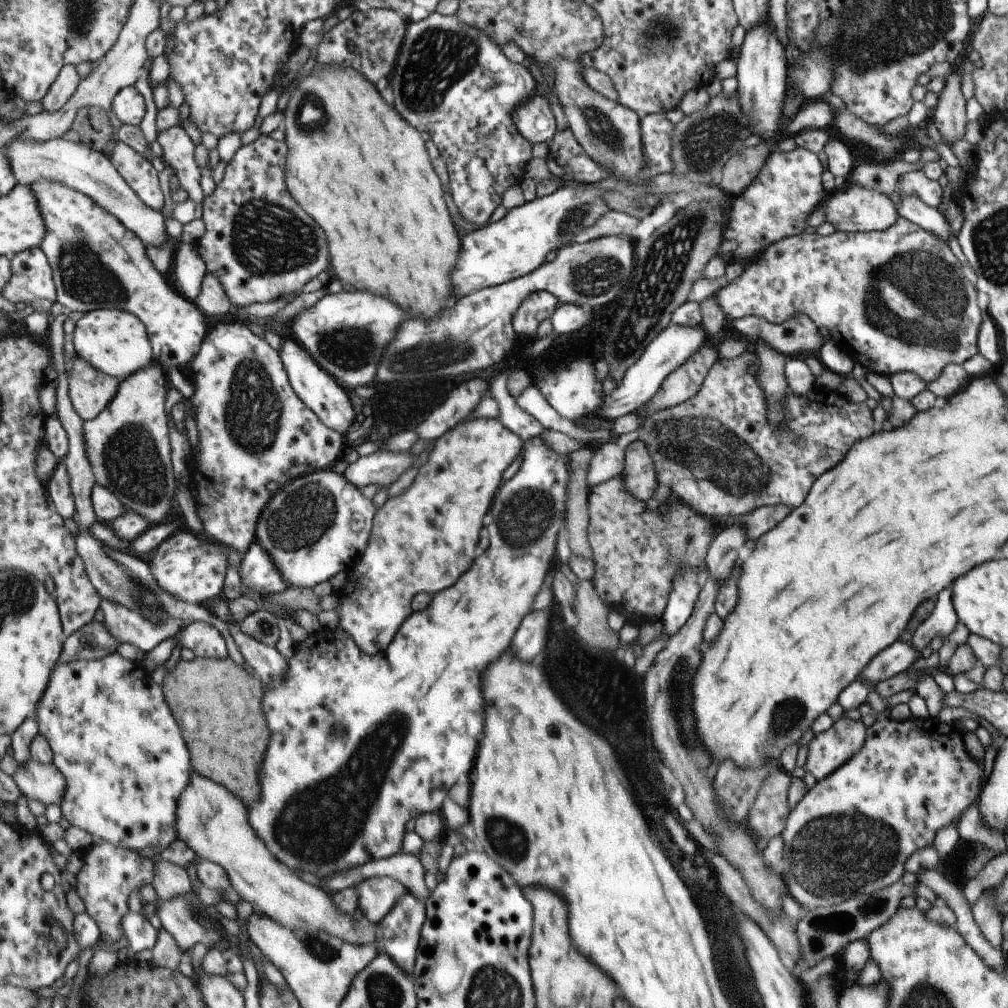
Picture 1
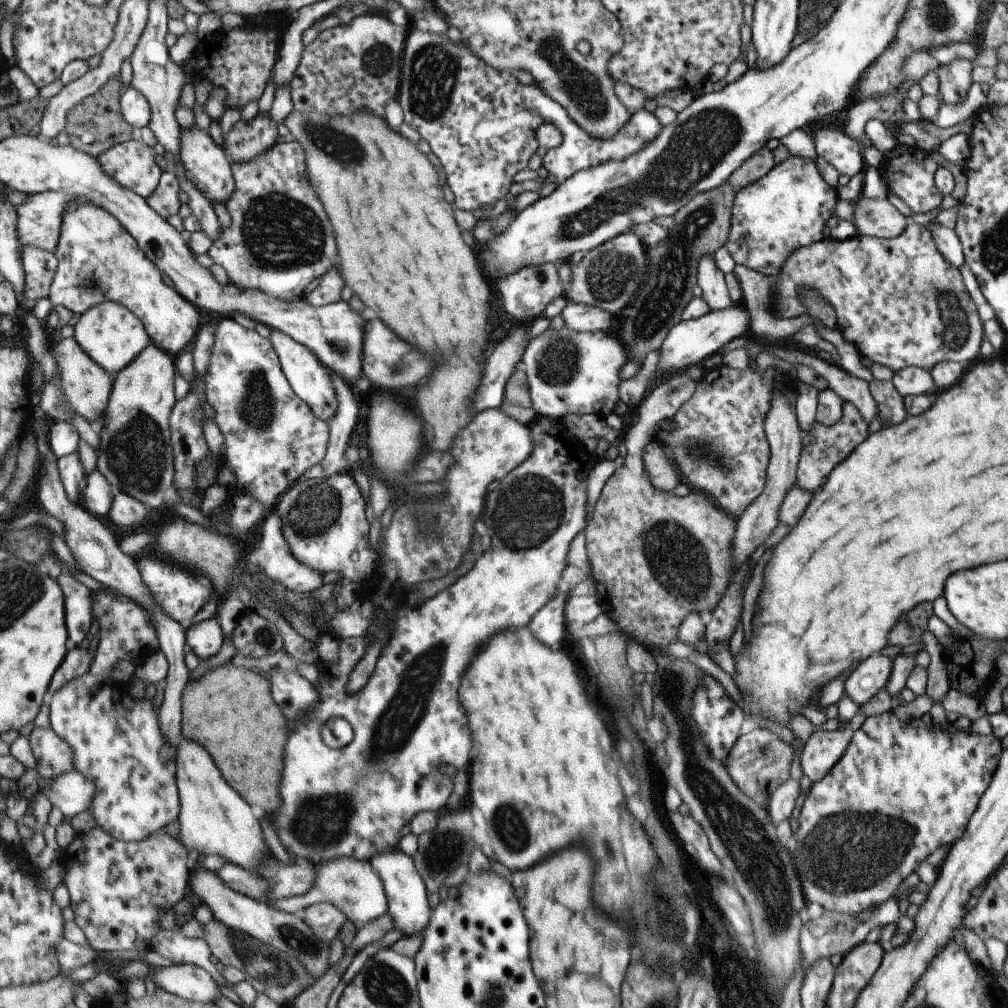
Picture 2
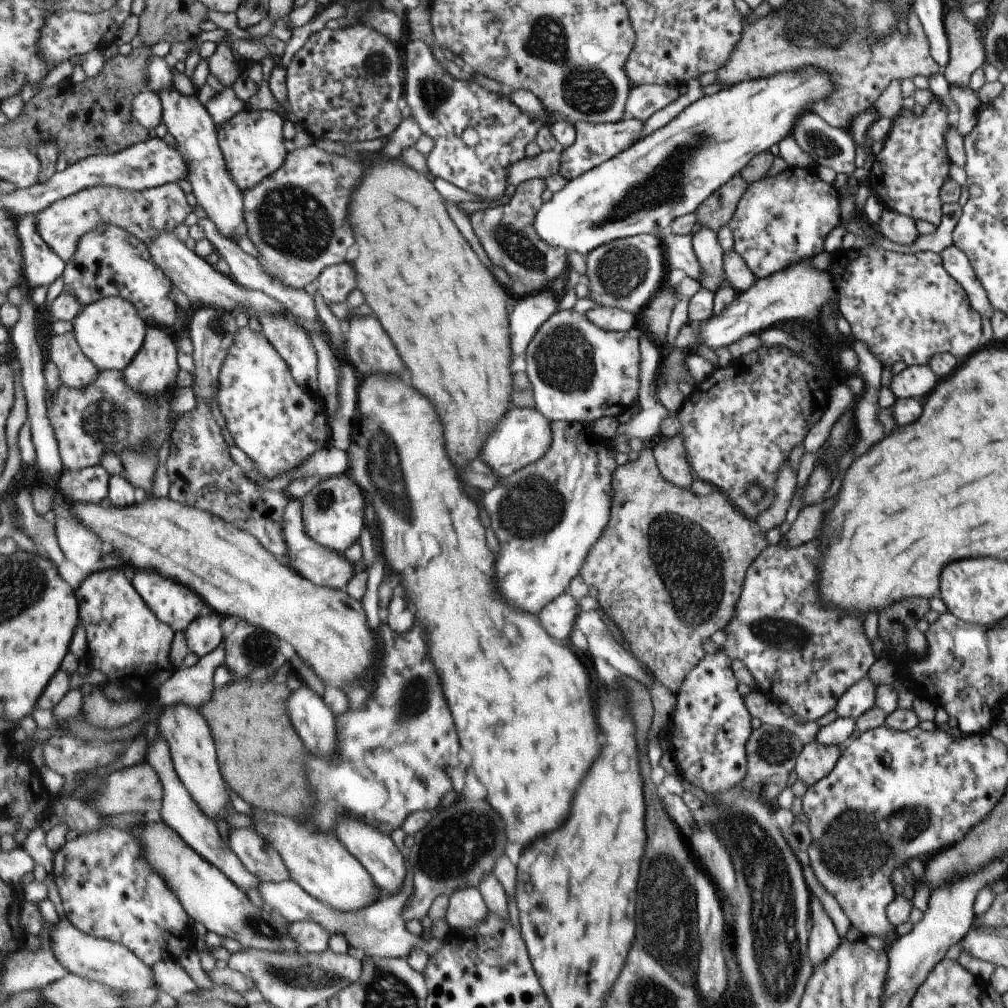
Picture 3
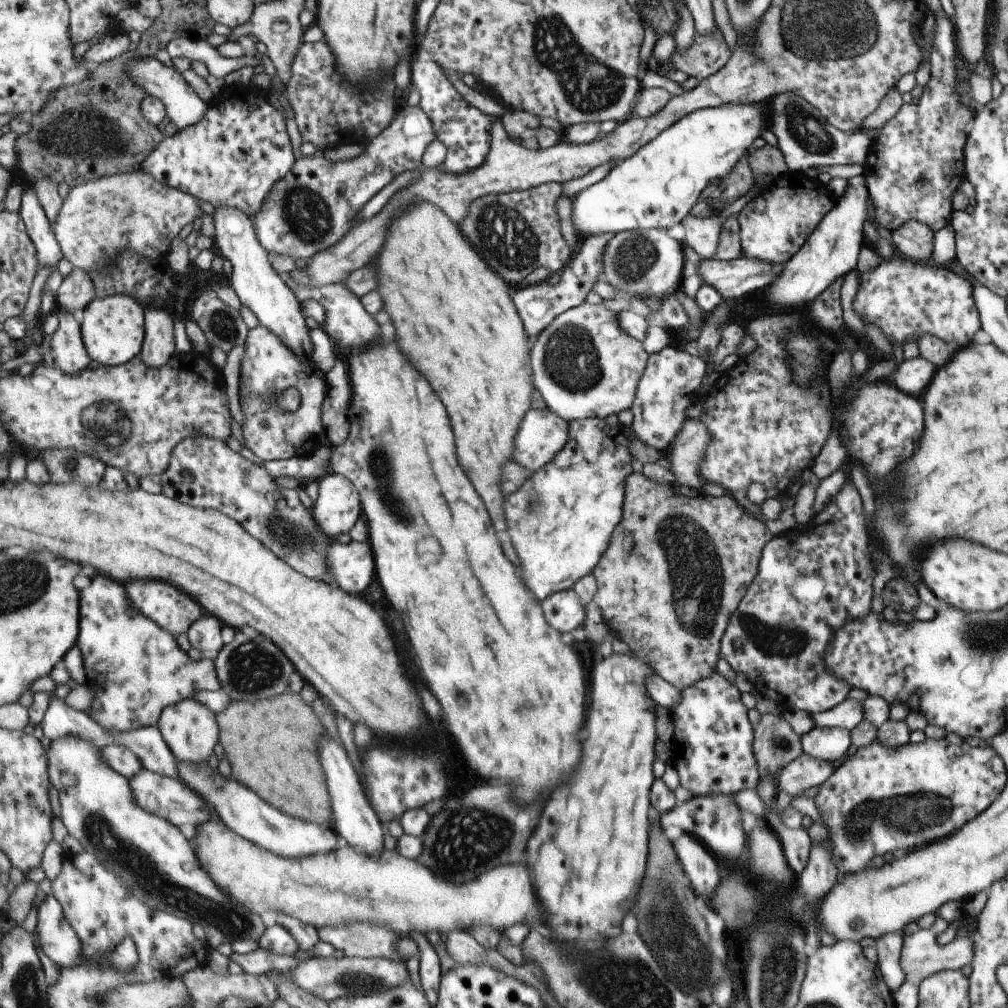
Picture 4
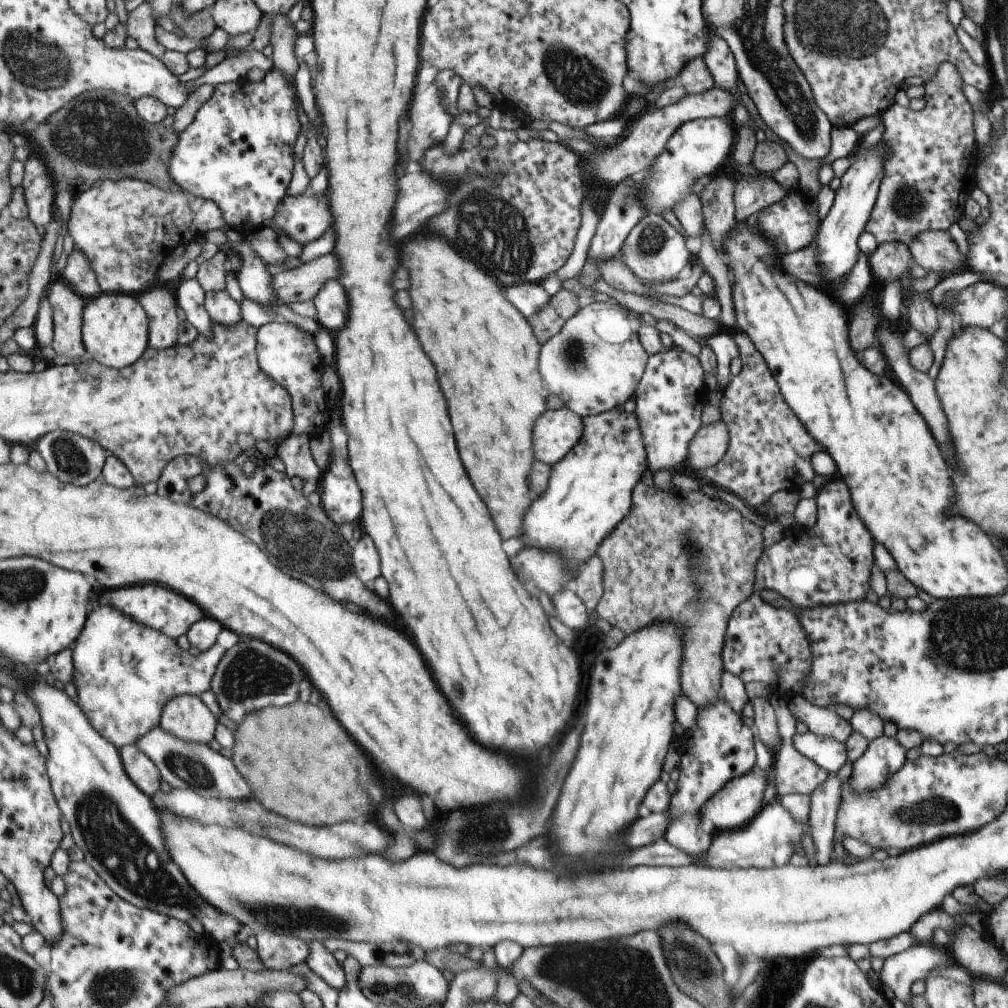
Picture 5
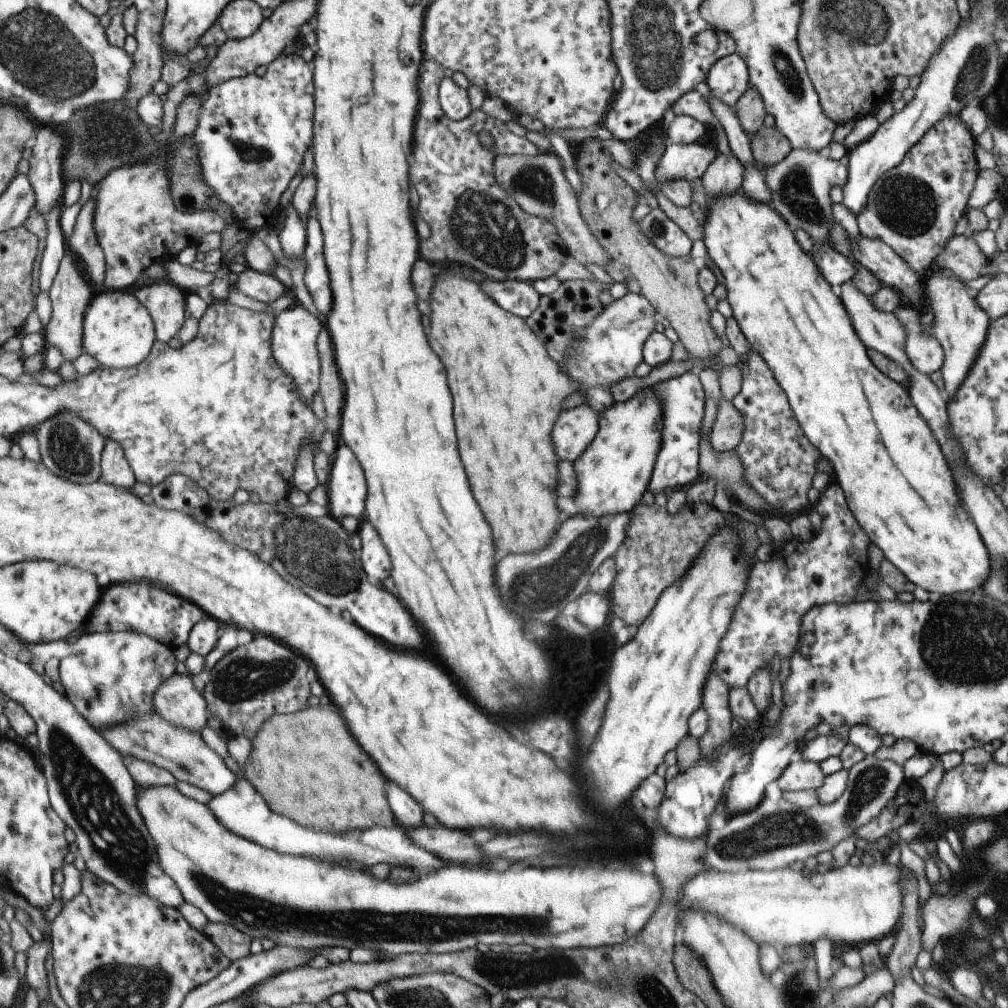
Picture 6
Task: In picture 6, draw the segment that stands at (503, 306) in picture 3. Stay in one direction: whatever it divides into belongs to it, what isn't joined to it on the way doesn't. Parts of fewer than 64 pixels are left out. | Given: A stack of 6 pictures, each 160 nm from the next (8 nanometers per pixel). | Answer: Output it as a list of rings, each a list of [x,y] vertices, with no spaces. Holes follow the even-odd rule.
[[[443,274],[431,298],[431,336],[433,348],[449,364],[449,384],[457,400],[457,436],[473,494],[485,508],[485,518],[493,528],[497,550],[507,554],[541,552],[553,542],[566,519],[557,506],[559,456],[553,444],[553,428],[563,409],[563,400],[580,390],[580,384],[564,373],[553,360],[546,344],[525,319],[505,312],[491,296],[483,292],[475,278],[463,274]]]

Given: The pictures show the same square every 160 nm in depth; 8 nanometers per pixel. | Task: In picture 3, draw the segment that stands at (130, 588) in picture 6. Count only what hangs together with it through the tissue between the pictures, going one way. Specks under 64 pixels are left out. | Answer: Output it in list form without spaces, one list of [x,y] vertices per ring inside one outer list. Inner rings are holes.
[[[137,570],[132,581],[149,608],[152,608],[153,612],[162,621],[169,624],[174,631],[179,632],[181,630],[183,632],[194,620],[200,618],[205,602],[195,592],[191,592],[189,588],[185,588],[173,580],[167,580],[155,572],[145,572],[145,570]]]

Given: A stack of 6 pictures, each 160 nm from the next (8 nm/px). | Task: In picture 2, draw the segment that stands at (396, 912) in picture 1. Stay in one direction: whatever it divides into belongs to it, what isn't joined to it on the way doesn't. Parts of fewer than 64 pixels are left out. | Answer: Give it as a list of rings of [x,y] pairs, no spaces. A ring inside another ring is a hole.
[[[387,850],[381,854],[375,854],[371,860],[372,868],[380,874],[381,879],[385,882],[385,891],[388,897],[388,907],[391,916],[393,916],[393,924],[395,930],[403,932],[405,936],[413,936],[417,932],[424,932],[429,927],[432,920],[432,910],[429,908],[429,900],[427,900],[428,889],[424,878],[421,877],[419,870],[415,864],[414,858],[401,852],[401,850]]]

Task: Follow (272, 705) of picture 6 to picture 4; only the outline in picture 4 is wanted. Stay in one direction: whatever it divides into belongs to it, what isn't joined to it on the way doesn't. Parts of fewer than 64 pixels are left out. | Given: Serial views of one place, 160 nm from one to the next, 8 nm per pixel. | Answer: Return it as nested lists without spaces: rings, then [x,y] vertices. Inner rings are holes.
[[[253,628],[239,630],[237,638],[231,644],[224,645],[215,661],[217,674],[225,692],[237,702],[259,702],[283,694],[291,686],[289,680],[295,672],[295,666],[285,656],[285,652]]]

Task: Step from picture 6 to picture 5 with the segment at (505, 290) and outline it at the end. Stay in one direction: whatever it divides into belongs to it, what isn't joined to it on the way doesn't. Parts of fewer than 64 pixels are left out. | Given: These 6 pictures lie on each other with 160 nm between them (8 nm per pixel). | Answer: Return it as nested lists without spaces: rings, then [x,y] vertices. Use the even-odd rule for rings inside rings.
[[[523,283],[511,285],[505,296],[520,309],[527,318],[532,318],[545,306],[548,306],[552,296],[540,283]]]

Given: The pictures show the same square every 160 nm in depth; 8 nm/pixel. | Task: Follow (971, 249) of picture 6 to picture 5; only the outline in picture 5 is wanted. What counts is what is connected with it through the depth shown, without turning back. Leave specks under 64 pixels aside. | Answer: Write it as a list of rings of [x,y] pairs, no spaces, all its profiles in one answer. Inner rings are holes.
[[[923,231],[907,248],[915,264],[941,277],[961,270],[965,262],[947,231]]]

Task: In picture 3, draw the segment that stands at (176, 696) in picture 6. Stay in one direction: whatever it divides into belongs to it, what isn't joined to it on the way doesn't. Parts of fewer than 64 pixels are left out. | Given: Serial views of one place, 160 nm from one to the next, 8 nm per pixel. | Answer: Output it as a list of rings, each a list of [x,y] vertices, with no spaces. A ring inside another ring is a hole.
[[[174,704],[168,706],[159,716],[158,725],[164,739],[168,742],[171,758],[173,759],[176,771],[191,796],[198,806],[207,813],[210,819],[225,818],[225,808],[229,804],[229,792],[225,788],[223,774],[219,770],[217,762],[217,748],[213,740],[213,732],[199,714],[197,708],[191,708],[186,704]]]

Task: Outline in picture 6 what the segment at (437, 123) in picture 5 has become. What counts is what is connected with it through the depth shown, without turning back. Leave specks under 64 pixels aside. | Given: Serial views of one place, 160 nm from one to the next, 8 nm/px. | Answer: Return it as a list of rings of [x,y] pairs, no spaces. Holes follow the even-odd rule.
[[[445,77],[441,83],[440,101],[445,114],[454,121],[467,118],[474,110],[468,89],[459,86],[452,77]]]

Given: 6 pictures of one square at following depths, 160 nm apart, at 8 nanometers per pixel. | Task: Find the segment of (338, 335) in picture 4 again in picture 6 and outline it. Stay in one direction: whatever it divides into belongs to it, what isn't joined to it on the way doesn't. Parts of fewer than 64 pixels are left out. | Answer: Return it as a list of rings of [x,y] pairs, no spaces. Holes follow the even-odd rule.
[[[314,204],[307,224],[307,242],[305,251],[306,269],[305,284],[313,296],[313,302],[326,318],[333,306],[333,292],[331,292],[331,279],[327,270],[326,256],[324,255],[324,232],[322,231],[318,210]]]

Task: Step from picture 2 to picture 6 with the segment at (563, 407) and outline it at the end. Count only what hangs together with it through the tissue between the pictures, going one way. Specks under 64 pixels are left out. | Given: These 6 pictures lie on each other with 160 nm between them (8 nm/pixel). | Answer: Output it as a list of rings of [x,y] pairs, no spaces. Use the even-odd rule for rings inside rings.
[[[640,292],[625,293],[615,302],[604,306],[604,310],[596,316],[595,320],[579,335],[580,338],[572,342],[572,346],[568,351],[568,356],[563,363],[559,363],[574,381],[580,384],[580,391],[585,392],[587,405],[595,409],[604,411],[614,403],[609,387],[619,382],[622,378],[627,378],[633,375],[633,369],[639,362],[642,361],[642,346],[647,337],[654,331],[653,327],[657,320],[657,314],[649,304],[649,301]]]

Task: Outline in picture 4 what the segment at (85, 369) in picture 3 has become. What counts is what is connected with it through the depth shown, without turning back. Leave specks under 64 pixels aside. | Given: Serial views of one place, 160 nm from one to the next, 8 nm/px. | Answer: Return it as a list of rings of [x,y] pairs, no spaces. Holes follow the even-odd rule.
[[[56,309],[60,325],[51,339],[51,354],[56,366],[74,375],[84,371],[93,360],[83,342],[81,324],[75,320],[72,312]]]

